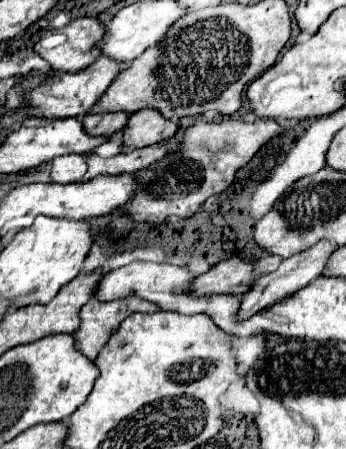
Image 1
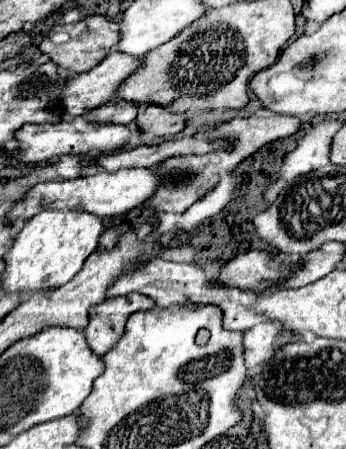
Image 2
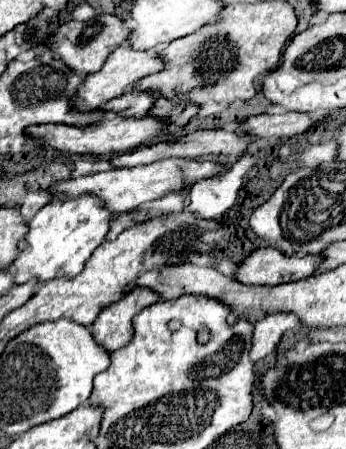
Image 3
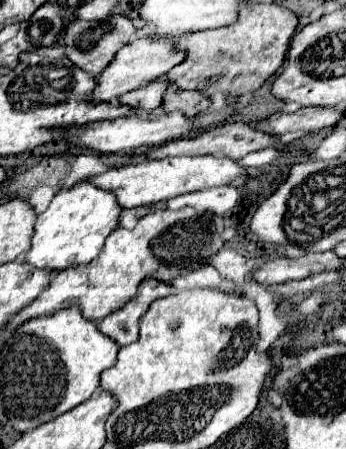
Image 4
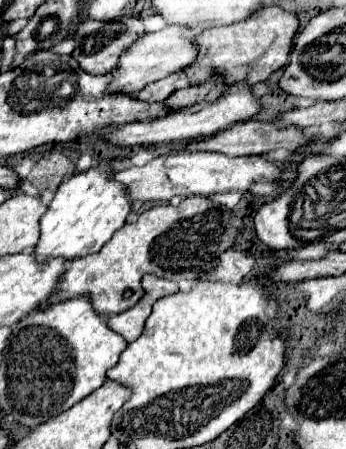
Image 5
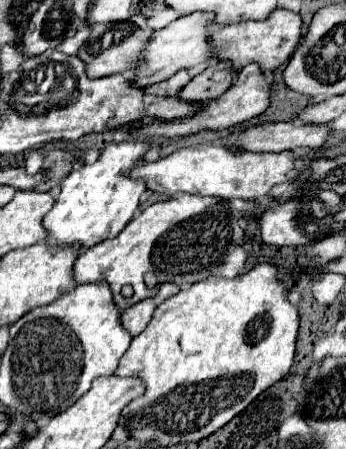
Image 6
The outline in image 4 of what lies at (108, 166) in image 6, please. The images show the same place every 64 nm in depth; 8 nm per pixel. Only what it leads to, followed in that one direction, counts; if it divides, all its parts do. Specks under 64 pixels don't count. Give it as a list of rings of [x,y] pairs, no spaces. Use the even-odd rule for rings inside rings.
[[[80,180],[68,188],[62,188],[50,206],[38,216],[34,224],[32,248],[26,254],[26,262],[36,268],[64,270],[76,264],[88,264],[100,254],[104,240],[118,226],[124,208],[118,204],[116,194],[104,188],[96,188],[90,180]]]

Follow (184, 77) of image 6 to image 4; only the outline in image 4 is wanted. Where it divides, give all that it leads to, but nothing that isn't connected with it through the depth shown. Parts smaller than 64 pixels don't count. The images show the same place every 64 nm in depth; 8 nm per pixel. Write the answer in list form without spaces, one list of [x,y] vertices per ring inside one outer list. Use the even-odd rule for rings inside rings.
[[[154,80],[138,90],[128,92],[126,96],[120,98],[120,102],[134,108],[142,108],[142,110],[154,110],[162,104],[162,96],[166,94],[168,88],[170,88],[168,80]]]

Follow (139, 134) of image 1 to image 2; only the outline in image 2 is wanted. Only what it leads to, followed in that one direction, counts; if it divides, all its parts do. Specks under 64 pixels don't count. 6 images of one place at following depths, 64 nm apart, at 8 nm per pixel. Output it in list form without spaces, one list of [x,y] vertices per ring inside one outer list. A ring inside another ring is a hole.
[[[150,104],[140,110],[136,124],[142,132],[152,132],[154,136],[174,136],[178,134],[186,124],[186,114],[168,112],[168,108],[160,108],[158,104]]]

